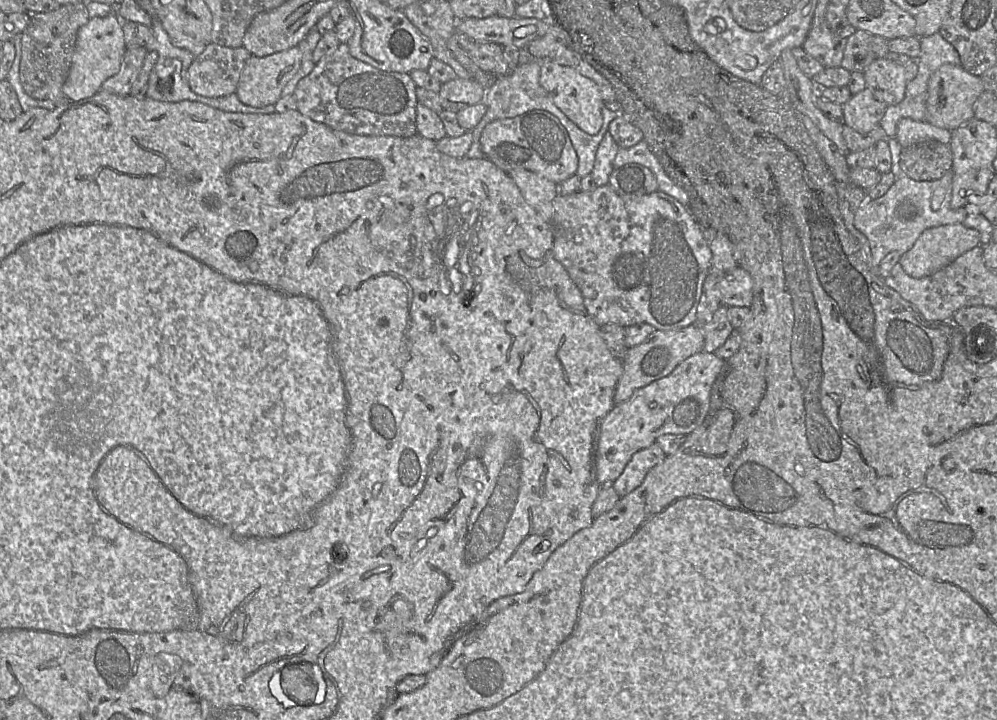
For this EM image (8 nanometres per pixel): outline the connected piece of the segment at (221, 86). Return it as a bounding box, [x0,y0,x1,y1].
[188,45,252,97]

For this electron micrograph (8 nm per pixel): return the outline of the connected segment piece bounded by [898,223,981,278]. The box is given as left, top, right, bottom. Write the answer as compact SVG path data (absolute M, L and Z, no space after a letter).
M962 223L948 224L926 229L917 239L913 247L902 254L898 263L906 274L913 278L929 276L952 263L965 252L981 244L980 233Z

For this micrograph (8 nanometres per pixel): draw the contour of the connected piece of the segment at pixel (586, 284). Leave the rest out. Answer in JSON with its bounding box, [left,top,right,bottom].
[551,184,712,330]

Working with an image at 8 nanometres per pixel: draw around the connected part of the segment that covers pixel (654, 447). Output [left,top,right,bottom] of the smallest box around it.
[612,442,665,498]

